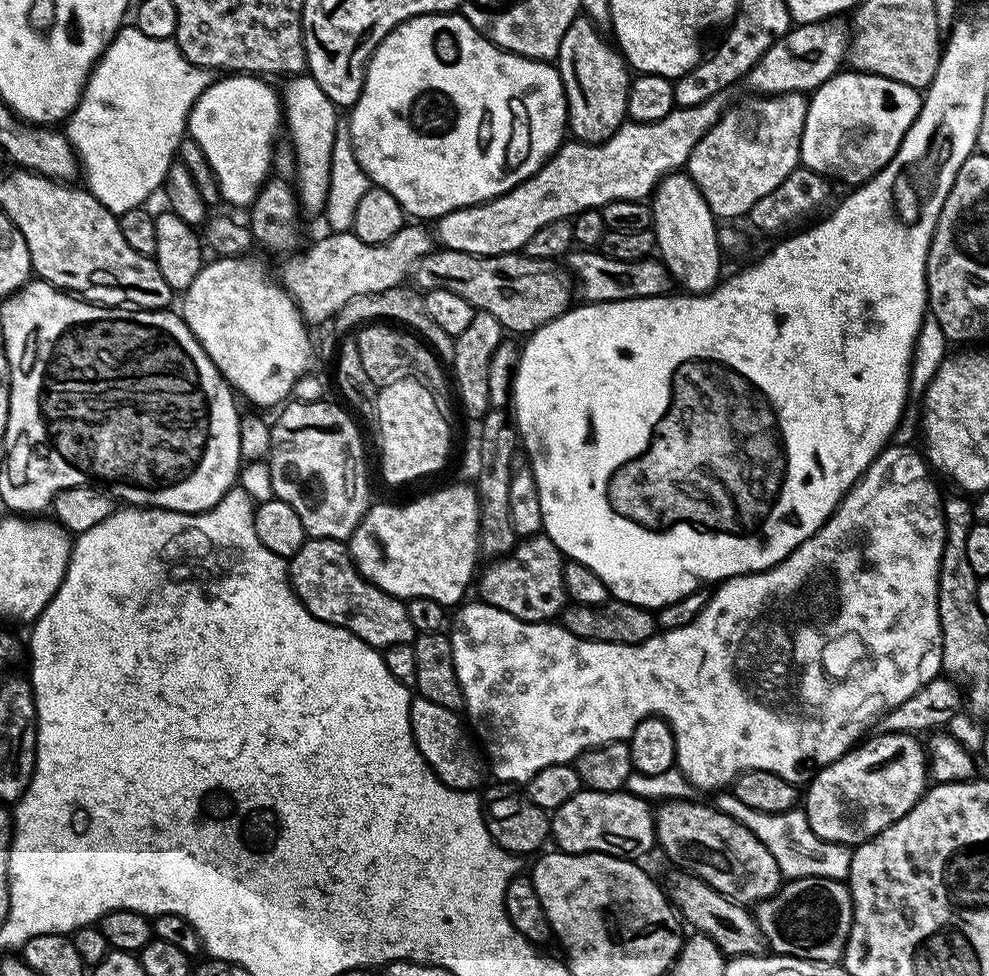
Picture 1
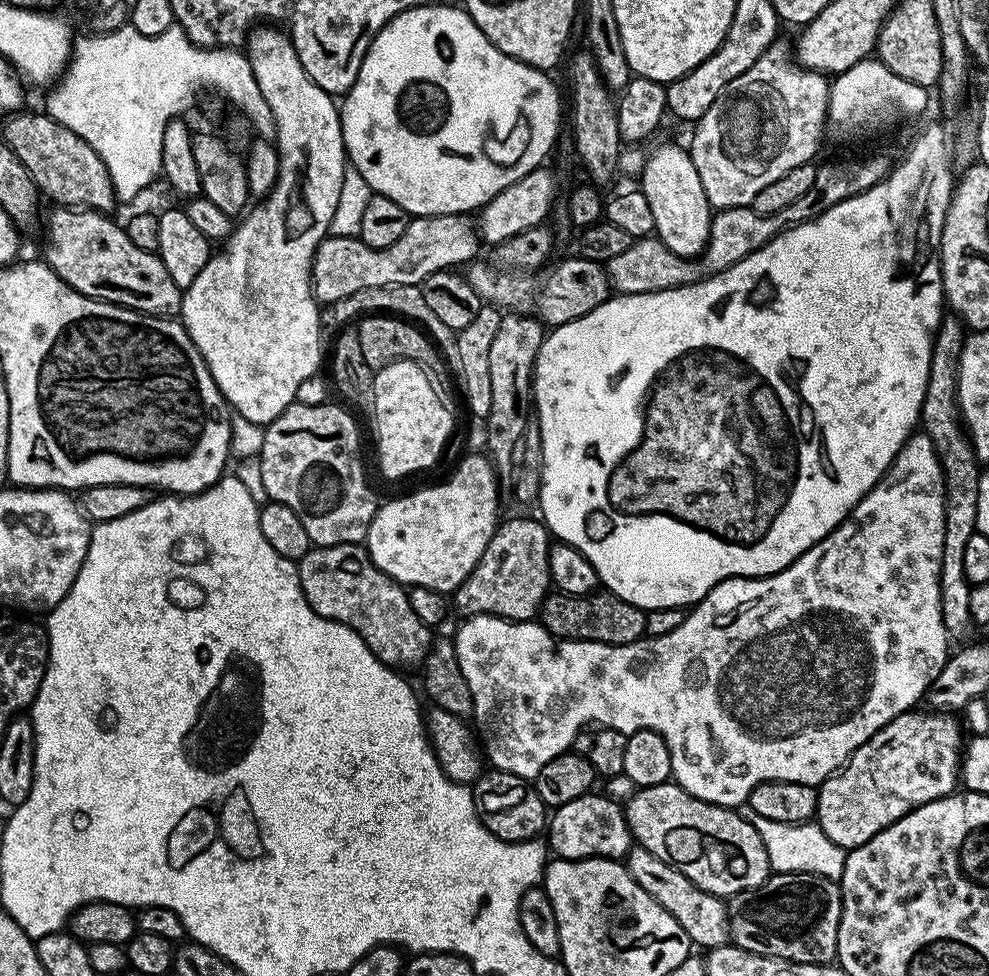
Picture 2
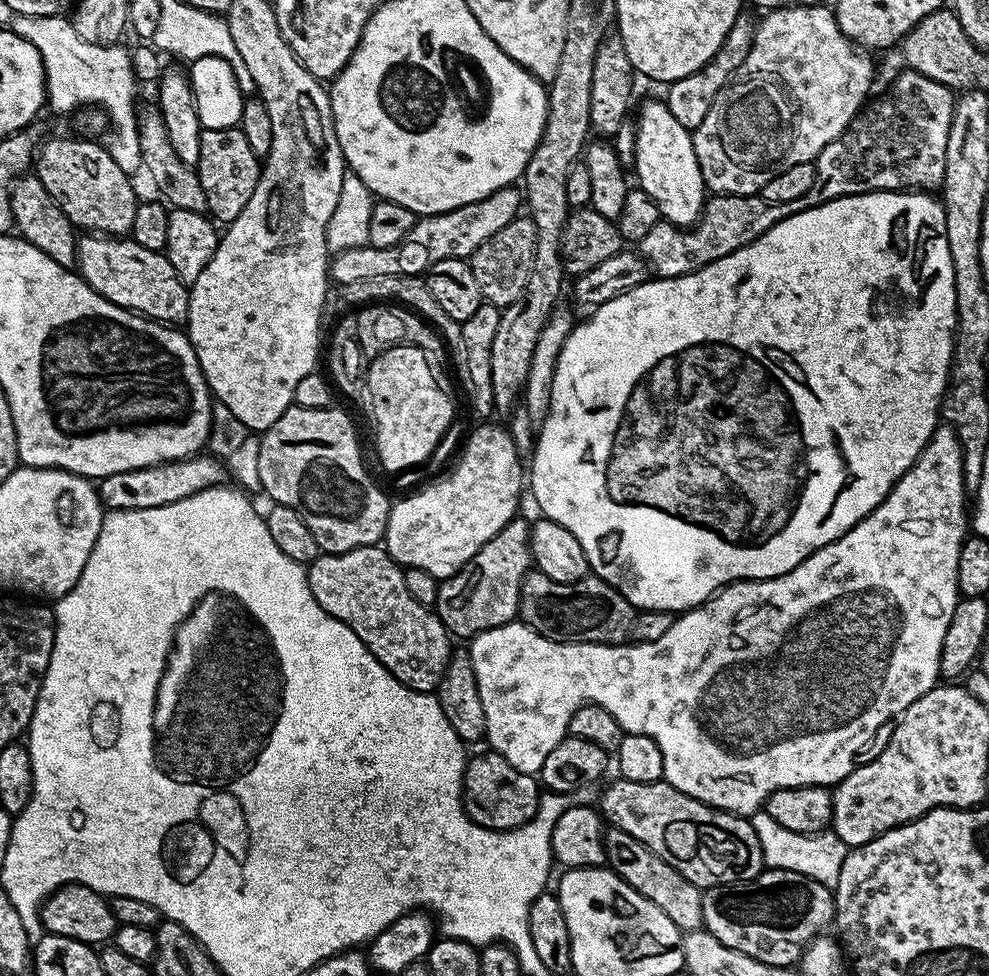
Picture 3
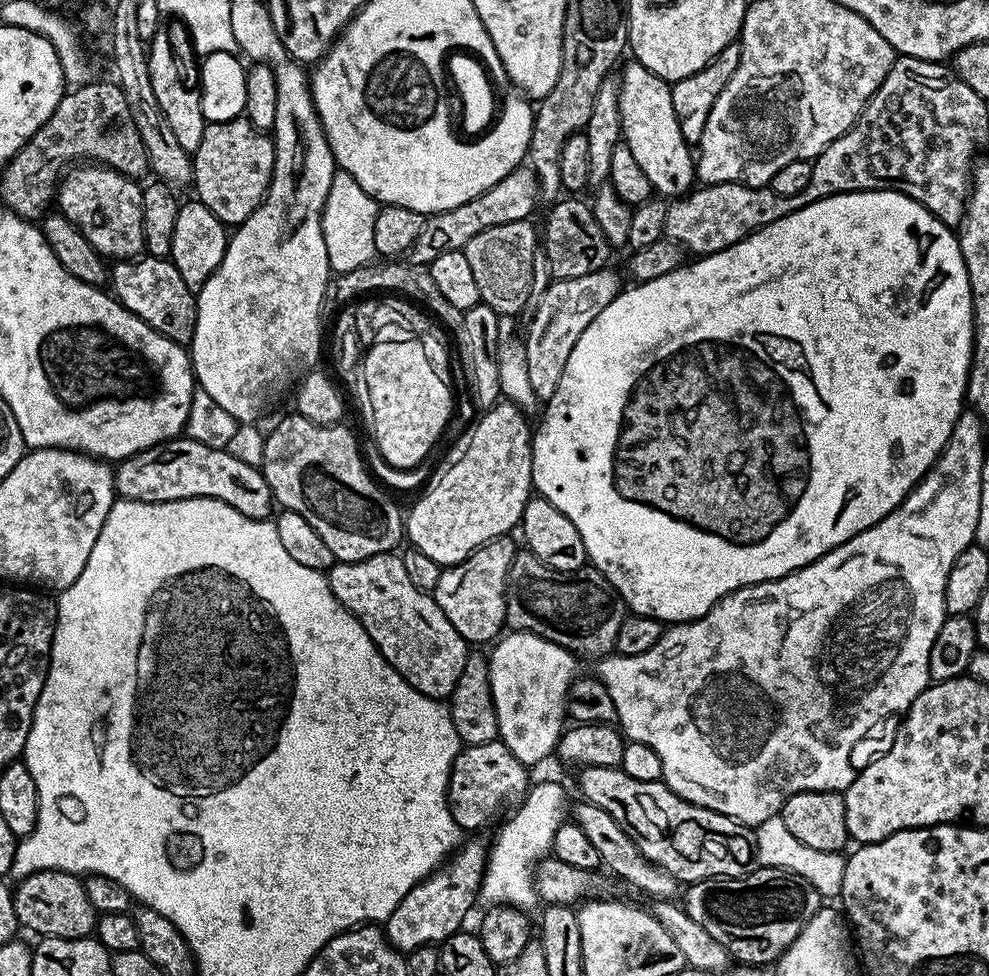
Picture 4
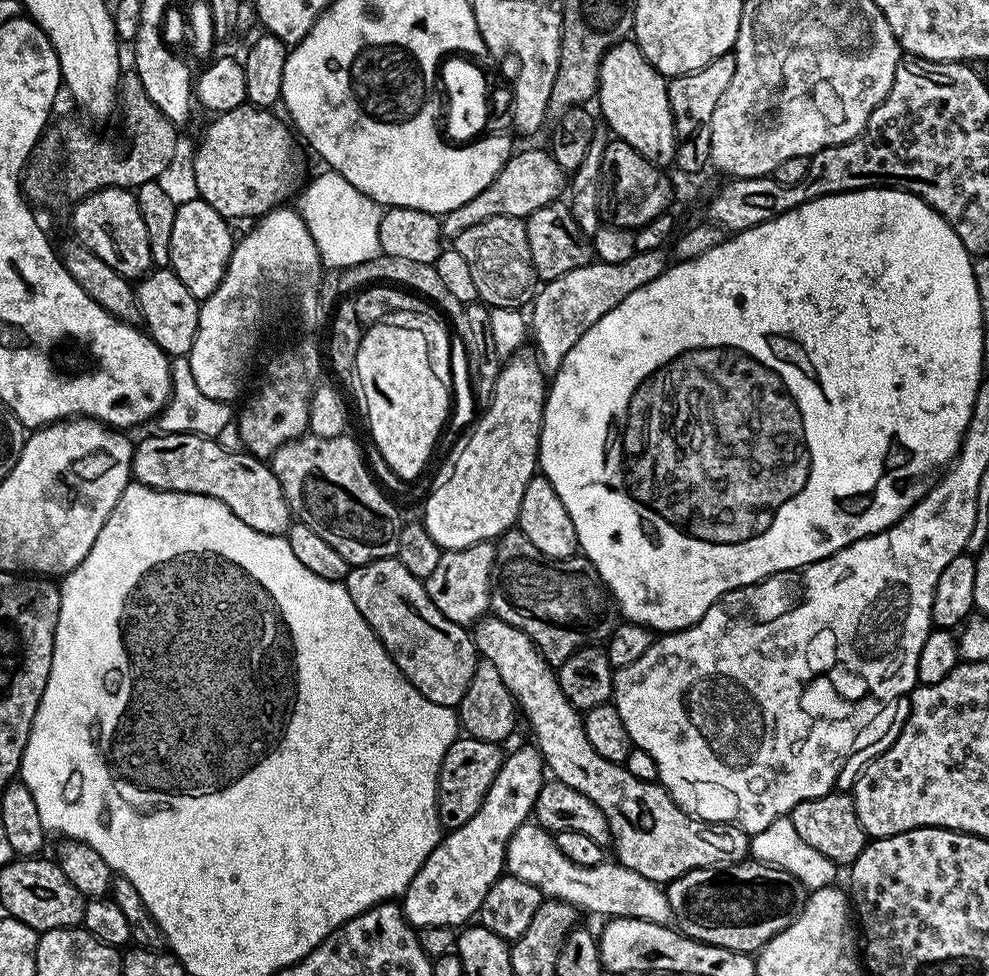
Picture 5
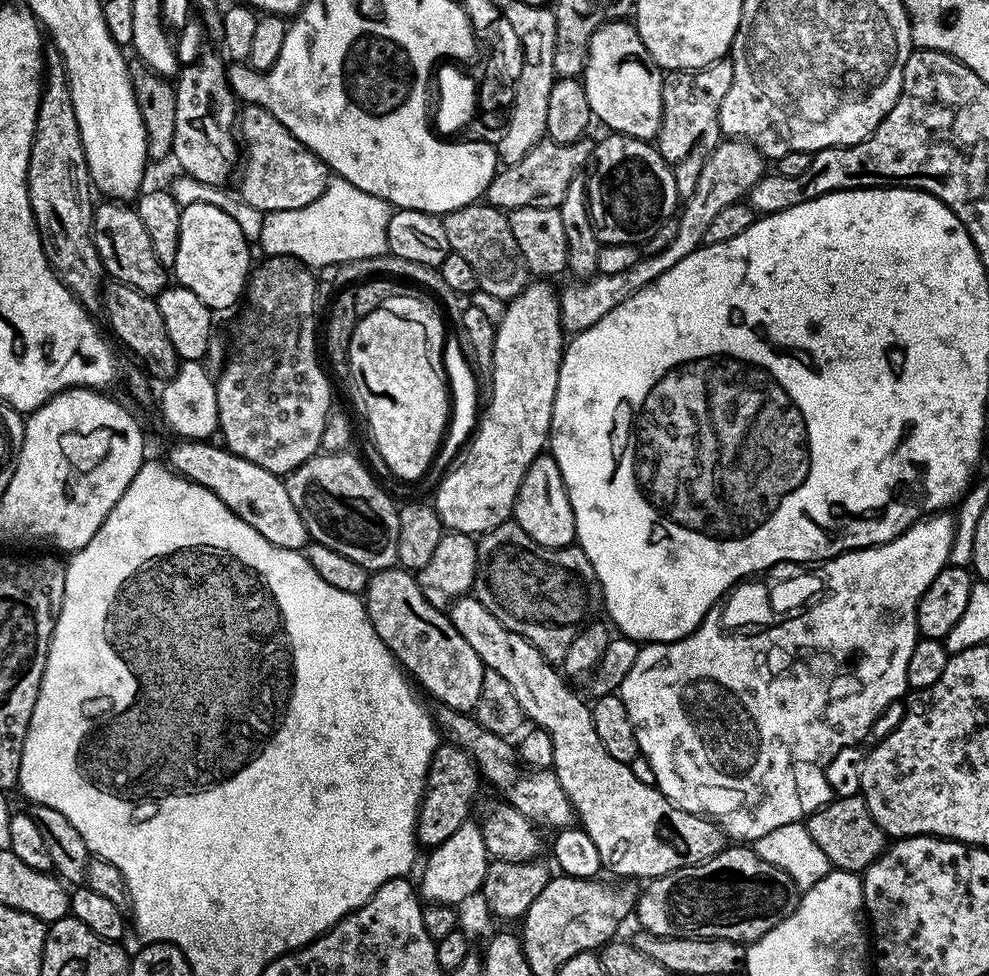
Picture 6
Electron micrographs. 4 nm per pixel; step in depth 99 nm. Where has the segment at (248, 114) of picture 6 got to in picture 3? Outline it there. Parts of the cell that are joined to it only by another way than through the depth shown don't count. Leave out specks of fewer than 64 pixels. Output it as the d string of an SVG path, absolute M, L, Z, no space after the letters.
M239 127L205 128L201 131L198 175L202 182L202 190L206 194L207 211L211 219L224 226L231 224L244 209L244 203L251 198L252 189L255 188L258 179L258 158L250 150L250 142L246 142Z

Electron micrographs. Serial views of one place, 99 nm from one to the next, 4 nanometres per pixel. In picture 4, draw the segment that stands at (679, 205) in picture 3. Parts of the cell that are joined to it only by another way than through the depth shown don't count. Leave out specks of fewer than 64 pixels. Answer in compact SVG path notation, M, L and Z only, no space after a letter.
M629 62L620 77L620 131L622 142L634 154L634 162L650 178L653 189L661 197L684 196L693 187L694 152L682 138L678 118L674 114L672 89L669 81L658 78L646 66Z

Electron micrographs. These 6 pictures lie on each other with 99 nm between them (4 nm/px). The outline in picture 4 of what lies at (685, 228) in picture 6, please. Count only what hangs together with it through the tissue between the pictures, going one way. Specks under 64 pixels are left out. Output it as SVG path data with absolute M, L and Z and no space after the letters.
M605 266L591 272L582 274L582 278L566 278L565 280L552 280L549 288L539 296L531 309L532 321L528 324L528 334L523 337L527 376L530 378L530 389L540 402L547 402L554 398L554 390L558 390L558 382L562 382L562 370L566 370L566 358L570 358L570 350L582 338L582 330L614 302L616 295L622 291L620 276L611 272L611 267Z

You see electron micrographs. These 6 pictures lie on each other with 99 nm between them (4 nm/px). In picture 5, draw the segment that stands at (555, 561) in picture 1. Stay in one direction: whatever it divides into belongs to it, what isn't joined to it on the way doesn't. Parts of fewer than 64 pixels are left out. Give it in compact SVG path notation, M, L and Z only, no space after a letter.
M492 542L441 551L438 567L426 582L434 606L438 606L438 610L442 610L442 614L446 614L450 622L465 626L475 625L476 621L486 615L492 603L495 567L496 546Z

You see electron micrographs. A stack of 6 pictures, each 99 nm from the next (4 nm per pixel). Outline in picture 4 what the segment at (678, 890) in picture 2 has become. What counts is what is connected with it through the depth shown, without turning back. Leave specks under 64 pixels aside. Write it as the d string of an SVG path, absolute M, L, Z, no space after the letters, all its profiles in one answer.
M581 799L579 803L571 805L571 823L576 824L578 830L582 830L582 834L586 834L586 838L590 838L594 850L598 850L601 865L605 869L608 867L618 879L625 880L638 891L652 896L651 898L672 900L675 897L676 888L678 888L677 880L665 868L660 868L645 858L642 850L638 850L634 838L630 838L630 834L626 834L626 830L622 830L622 826L618 826L618 822L614 822L614 818L610 818L610 814L606 814L606 810L602 810L602 806L594 806L586 799Z

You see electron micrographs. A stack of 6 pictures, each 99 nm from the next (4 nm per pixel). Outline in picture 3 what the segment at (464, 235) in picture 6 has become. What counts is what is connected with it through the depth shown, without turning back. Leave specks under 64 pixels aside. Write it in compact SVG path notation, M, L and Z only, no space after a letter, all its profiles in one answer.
M521 214L506 226L502 226L502 230L486 238L486 242L482 242L482 246L478 246L478 250L472 252L470 263L474 270L474 278L478 282L481 297L487 303L495 304L501 310L507 304L520 303L524 291L528 289L535 245L536 227L531 215Z

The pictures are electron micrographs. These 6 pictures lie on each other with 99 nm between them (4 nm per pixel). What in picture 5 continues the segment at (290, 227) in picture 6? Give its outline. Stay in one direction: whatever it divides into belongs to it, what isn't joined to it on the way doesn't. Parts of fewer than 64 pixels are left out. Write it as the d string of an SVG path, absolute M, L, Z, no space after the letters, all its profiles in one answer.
M328 168L318 175L305 188L296 202L296 209L318 246L321 265L325 269L343 270L381 255L378 242L378 226L384 213L381 205L351 186L336 171Z

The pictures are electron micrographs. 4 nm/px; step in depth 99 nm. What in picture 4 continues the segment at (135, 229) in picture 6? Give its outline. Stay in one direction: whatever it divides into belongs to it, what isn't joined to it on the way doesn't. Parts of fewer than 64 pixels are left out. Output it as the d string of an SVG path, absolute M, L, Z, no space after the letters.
M84 166L81 172L72 172L60 184L58 192L59 211L94 246L94 250L105 258L116 262L131 262L145 251L144 231L142 230L142 188L131 176L123 176L112 168Z

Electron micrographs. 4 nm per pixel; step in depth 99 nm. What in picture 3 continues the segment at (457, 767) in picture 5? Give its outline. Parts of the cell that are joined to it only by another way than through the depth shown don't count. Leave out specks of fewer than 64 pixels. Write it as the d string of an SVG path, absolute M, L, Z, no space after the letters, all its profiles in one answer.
M484 750L481 756L476 756L473 760L471 757L464 765L464 809L469 818L483 828L489 828L495 832L505 832L530 822L530 818L534 818L534 814L538 810L541 795L541 785L533 773L514 770L514 766L510 766L510 762L506 762L506 758L502 758L494 751Z

